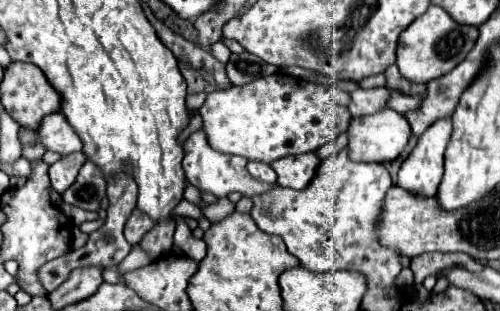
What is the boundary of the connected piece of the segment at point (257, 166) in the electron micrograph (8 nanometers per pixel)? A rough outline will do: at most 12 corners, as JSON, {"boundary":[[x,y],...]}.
{"boundary":[[250,161],[248,173],[258,181],[274,183],[276,173],[268,163]]}

